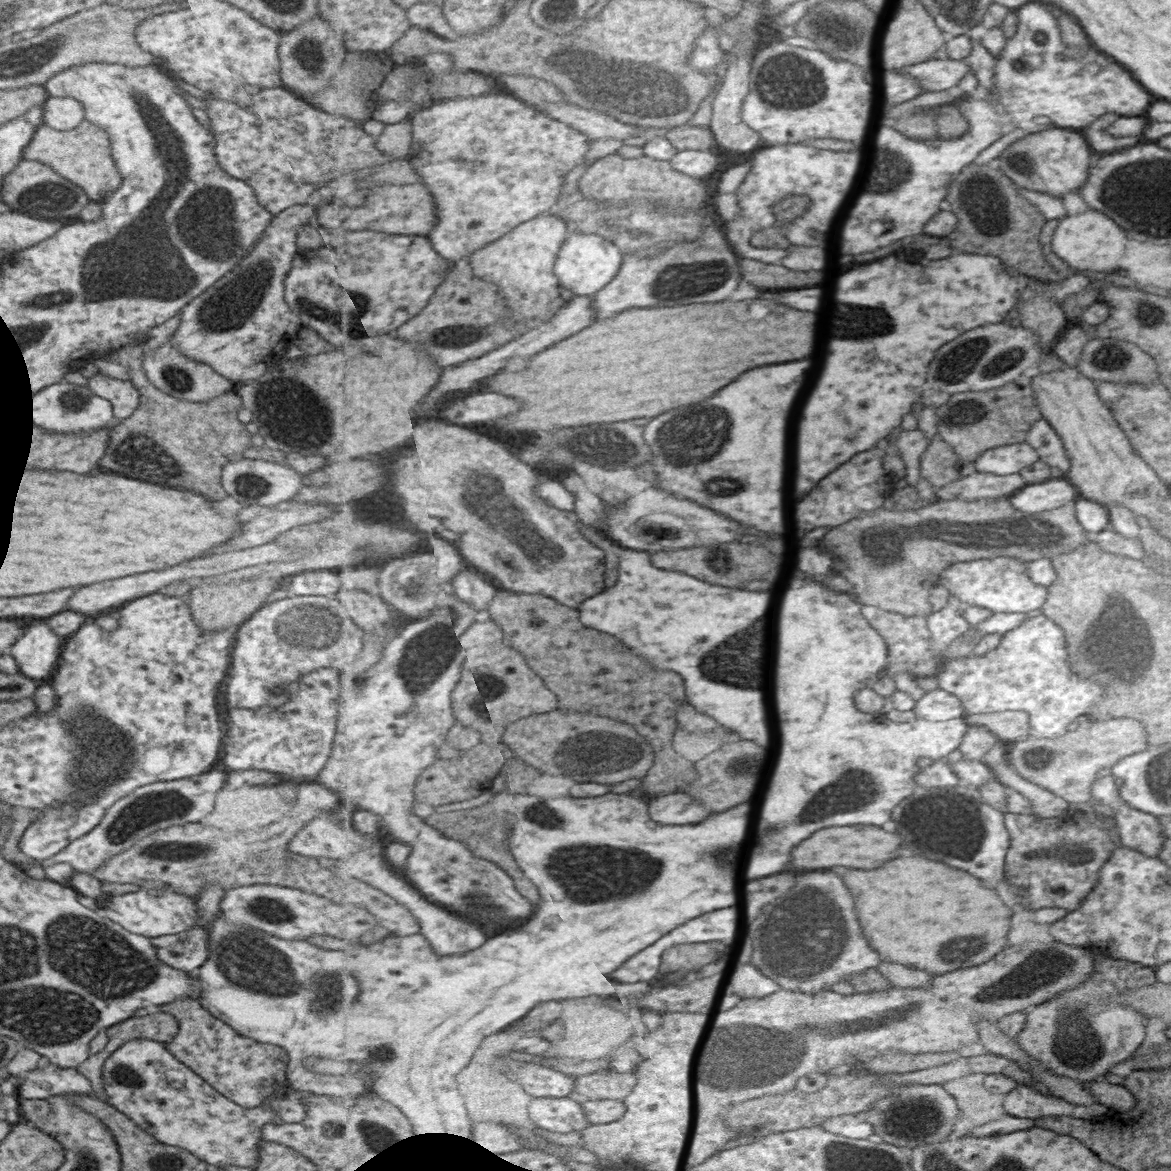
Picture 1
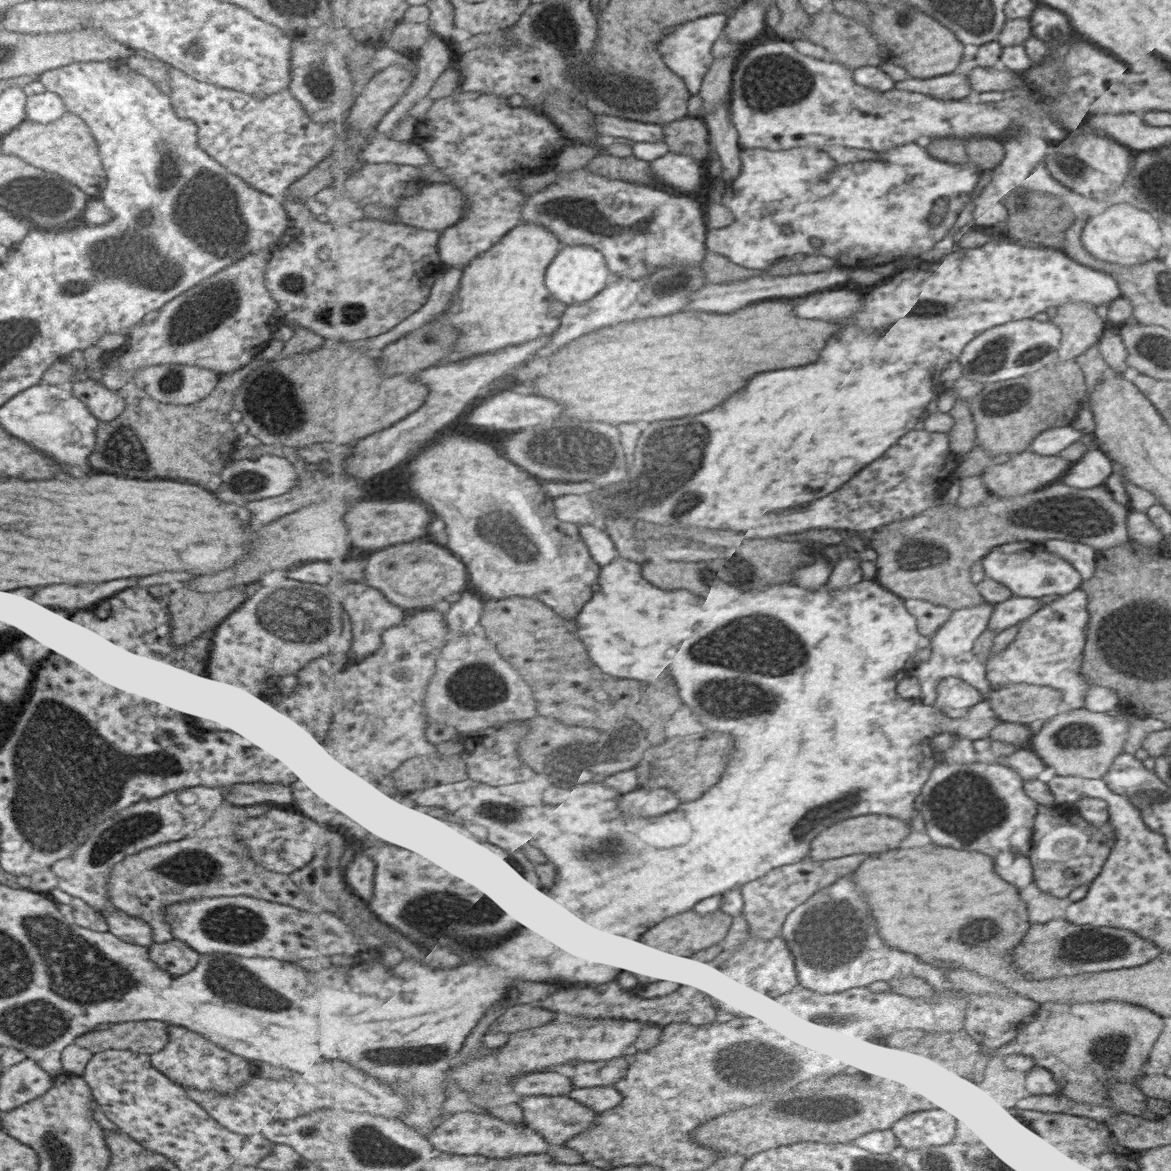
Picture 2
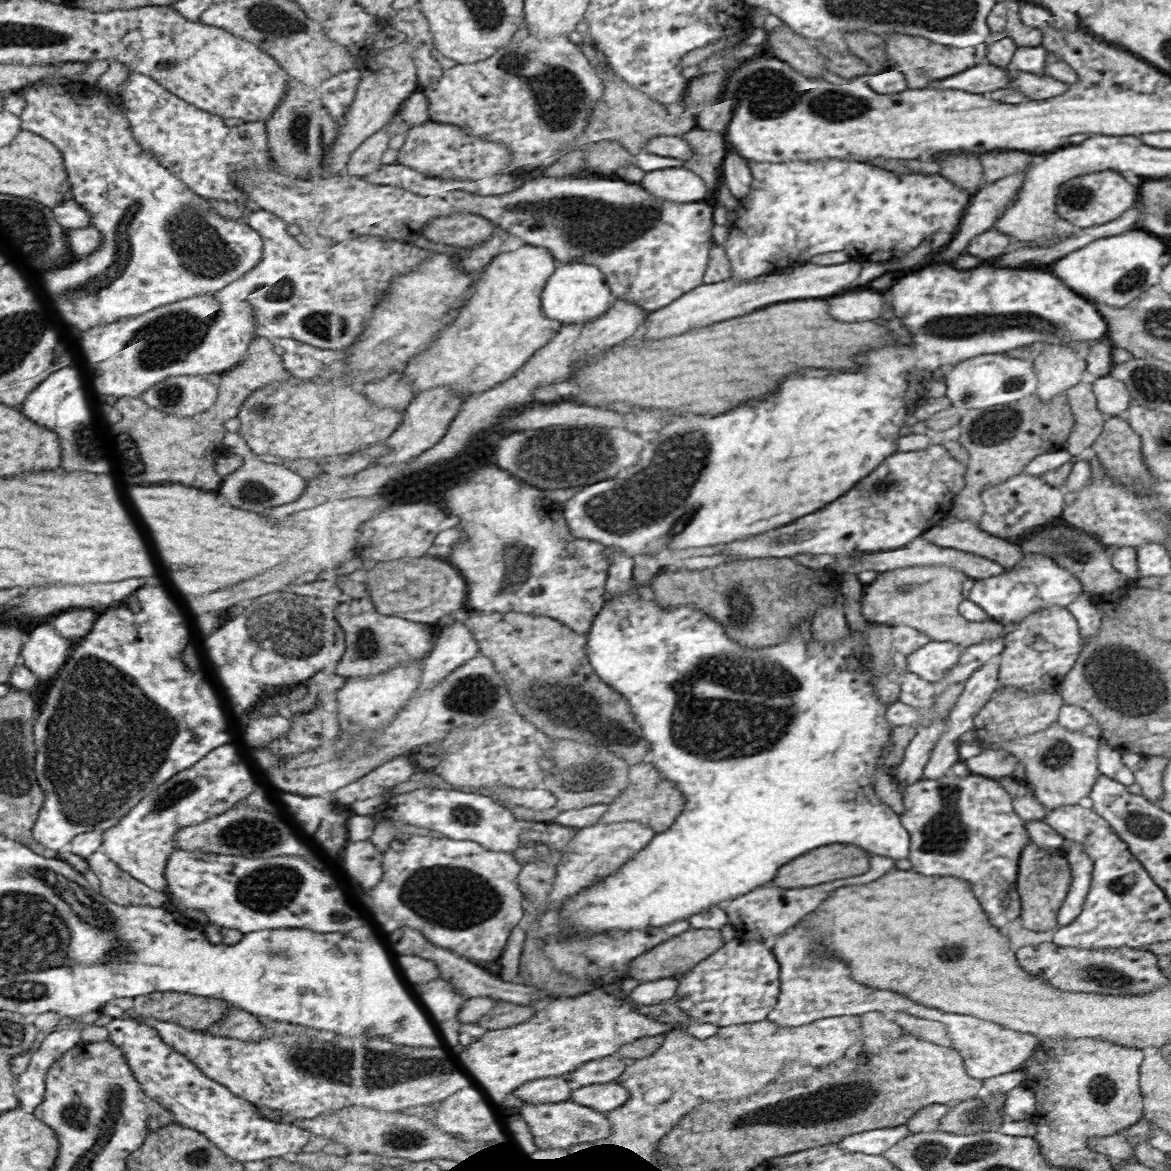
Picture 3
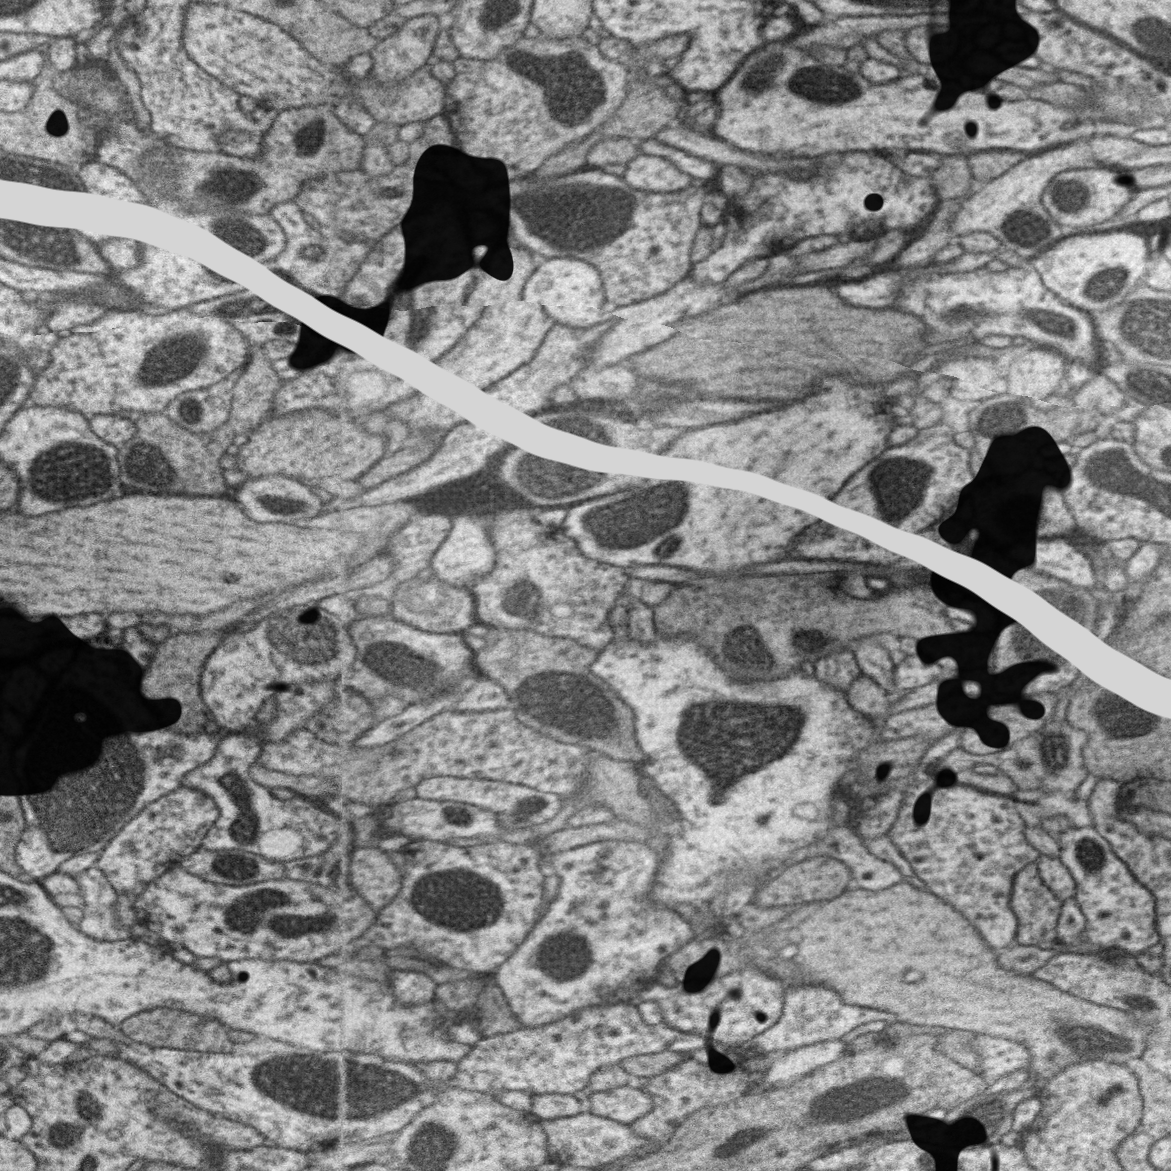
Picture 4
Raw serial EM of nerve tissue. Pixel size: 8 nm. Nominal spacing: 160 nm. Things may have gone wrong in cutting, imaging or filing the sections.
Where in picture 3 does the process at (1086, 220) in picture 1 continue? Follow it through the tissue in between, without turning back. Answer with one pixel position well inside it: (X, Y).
(1113, 272)

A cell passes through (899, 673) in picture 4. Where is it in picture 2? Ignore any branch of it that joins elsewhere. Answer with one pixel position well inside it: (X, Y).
(954, 646)

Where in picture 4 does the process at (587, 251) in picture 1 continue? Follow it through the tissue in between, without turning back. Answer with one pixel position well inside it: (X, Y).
(564, 291)

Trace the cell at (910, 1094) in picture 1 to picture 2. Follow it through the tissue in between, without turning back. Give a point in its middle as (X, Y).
(929, 1129)

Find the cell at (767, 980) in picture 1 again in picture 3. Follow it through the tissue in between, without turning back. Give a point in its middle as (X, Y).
(740, 986)

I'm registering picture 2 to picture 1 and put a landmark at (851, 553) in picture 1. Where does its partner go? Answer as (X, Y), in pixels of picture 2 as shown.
(893, 541)

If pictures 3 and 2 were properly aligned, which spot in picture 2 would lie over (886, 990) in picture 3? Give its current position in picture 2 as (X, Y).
(897, 966)

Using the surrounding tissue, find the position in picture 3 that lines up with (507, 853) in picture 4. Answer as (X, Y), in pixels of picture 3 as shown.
(495, 849)

